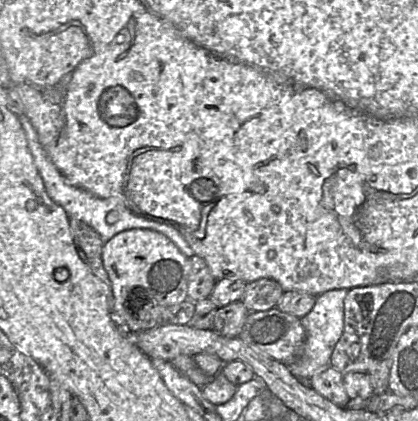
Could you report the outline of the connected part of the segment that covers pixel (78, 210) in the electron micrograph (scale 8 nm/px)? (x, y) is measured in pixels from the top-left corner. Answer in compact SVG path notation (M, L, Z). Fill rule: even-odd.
M26 115L17 117L22 125L23 130L25 131L28 148L33 156L34 164L43 180L44 187L48 196L56 204L64 208L69 218L75 218L89 225L100 235L104 243L106 243L116 234L125 230L133 228L150 229L160 232L166 237L168 237L177 246L177 248L188 258L195 255L195 252L184 239L184 237L176 228L172 227L171 225L136 214L135 212L129 209L129 207L121 198L97 197L84 189L68 184L61 175L61 173L58 171L56 166L49 159L48 155L40 144L38 134L28 117Z

